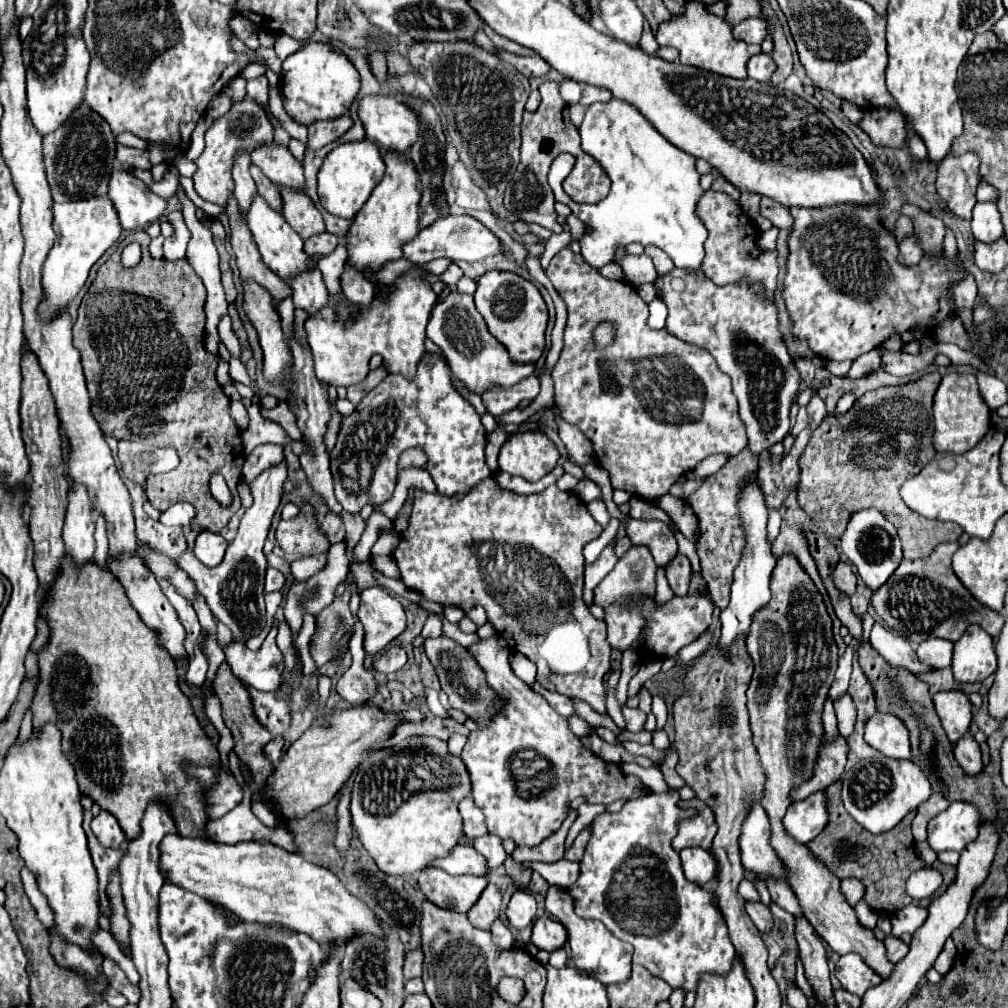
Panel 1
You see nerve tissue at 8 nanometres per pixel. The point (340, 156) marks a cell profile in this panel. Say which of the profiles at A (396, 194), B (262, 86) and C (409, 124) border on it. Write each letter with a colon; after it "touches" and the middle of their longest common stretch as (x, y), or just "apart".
A: touches (375, 186)
B: apart
C: touches (372, 141)

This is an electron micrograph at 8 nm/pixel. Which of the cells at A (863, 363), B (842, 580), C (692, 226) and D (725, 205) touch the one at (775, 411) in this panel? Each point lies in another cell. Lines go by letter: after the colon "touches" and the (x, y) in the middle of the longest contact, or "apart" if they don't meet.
A: apart
B: apart
C: touches (687, 270)
D: touches (738, 281)

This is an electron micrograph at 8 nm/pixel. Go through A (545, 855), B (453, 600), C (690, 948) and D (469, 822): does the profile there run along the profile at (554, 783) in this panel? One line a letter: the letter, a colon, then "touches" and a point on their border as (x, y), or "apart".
A: touches (549, 836)
B: touches (505, 640)
C: touches (638, 798)
D: touches (480, 810)

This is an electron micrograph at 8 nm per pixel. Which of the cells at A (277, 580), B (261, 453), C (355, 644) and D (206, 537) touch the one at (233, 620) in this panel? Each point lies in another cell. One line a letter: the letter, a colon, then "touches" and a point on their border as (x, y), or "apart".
A: touches (264, 579)
B: touches (265, 470)
C: apart
D: touches (209, 566)

